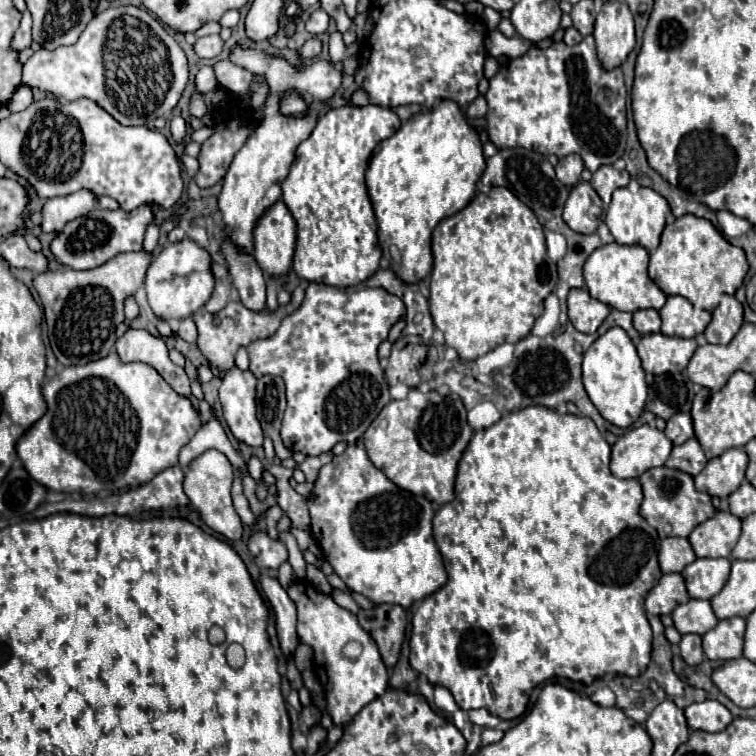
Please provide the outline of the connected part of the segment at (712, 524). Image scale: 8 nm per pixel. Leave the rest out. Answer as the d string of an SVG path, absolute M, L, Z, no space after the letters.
M717 512L689 534L689 542L699 558L727 558L731 556L739 534L741 520L731 512Z

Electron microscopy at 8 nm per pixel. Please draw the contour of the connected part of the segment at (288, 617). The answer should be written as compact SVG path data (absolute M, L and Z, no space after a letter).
M265 572L261 574L261 586L271 602L271 608L275 612L277 618L277 638L279 638L279 646L283 656L289 660L289 656L295 652L299 640L297 640L297 614L295 614L295 606L293 600L287 596L287 592L281 588L281 584L273 578L269 578Z

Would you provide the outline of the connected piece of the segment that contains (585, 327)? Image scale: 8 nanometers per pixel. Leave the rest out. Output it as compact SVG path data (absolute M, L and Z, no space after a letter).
M573 288L567 296L569 320L571 324L585 334L595 334L601 322L609 316L611 308L589 296L587 288Z

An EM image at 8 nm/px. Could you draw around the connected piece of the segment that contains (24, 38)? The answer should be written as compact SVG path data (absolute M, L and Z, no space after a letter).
M29 10L23 12L23 20L21 20L21 26L19 30L15 32L15 38L13 38L13 50L23 50L27 46L31 46L33 38L31 38L31 14Z

